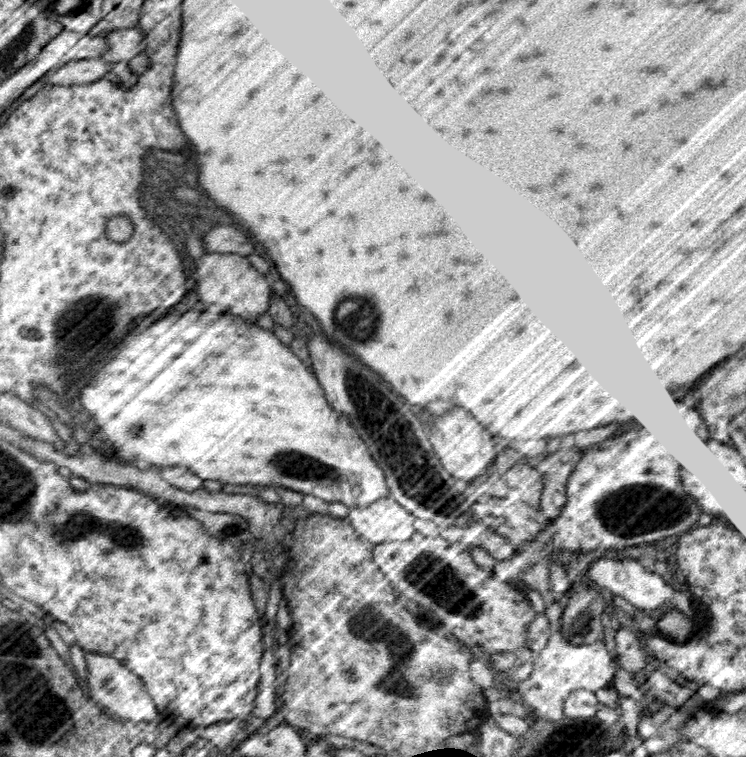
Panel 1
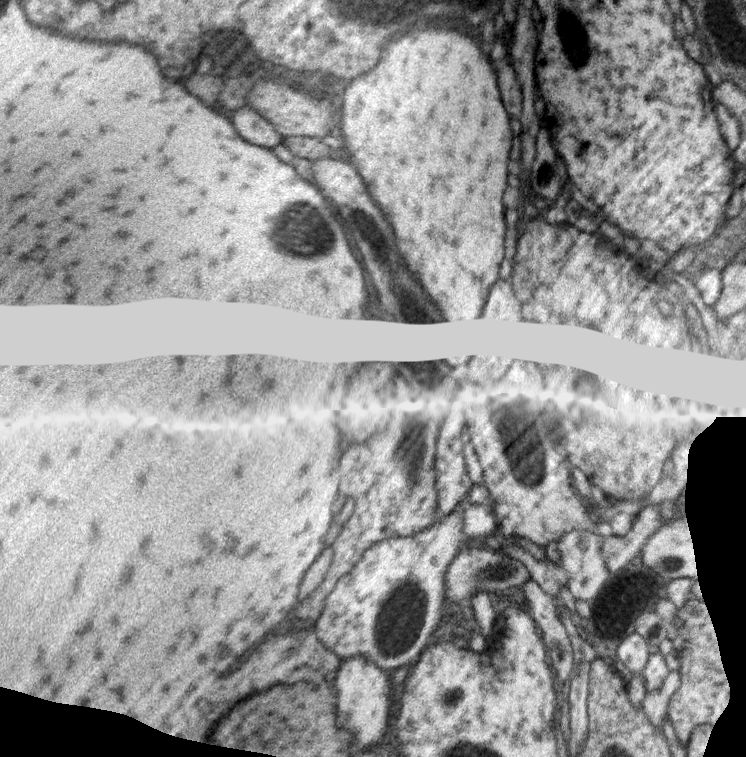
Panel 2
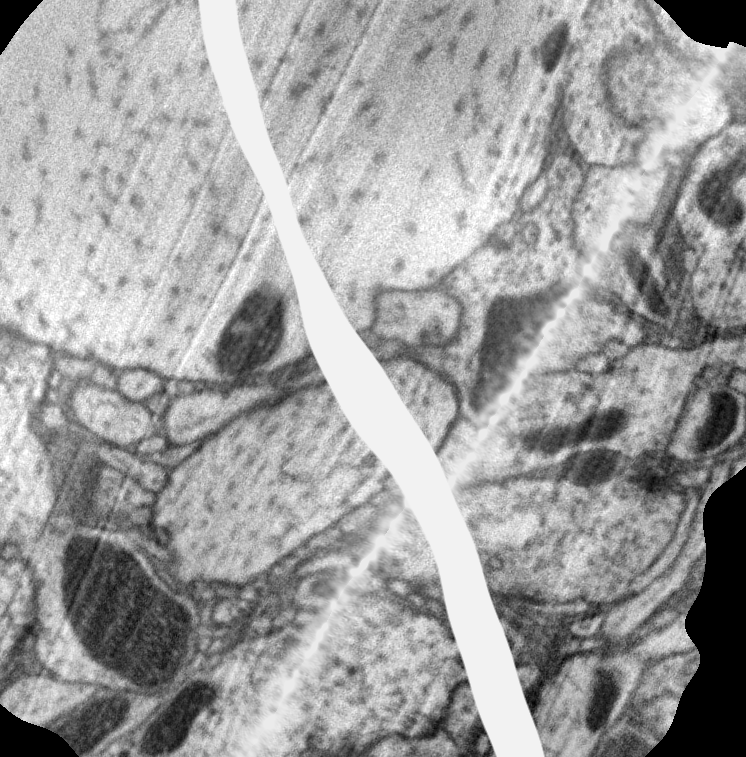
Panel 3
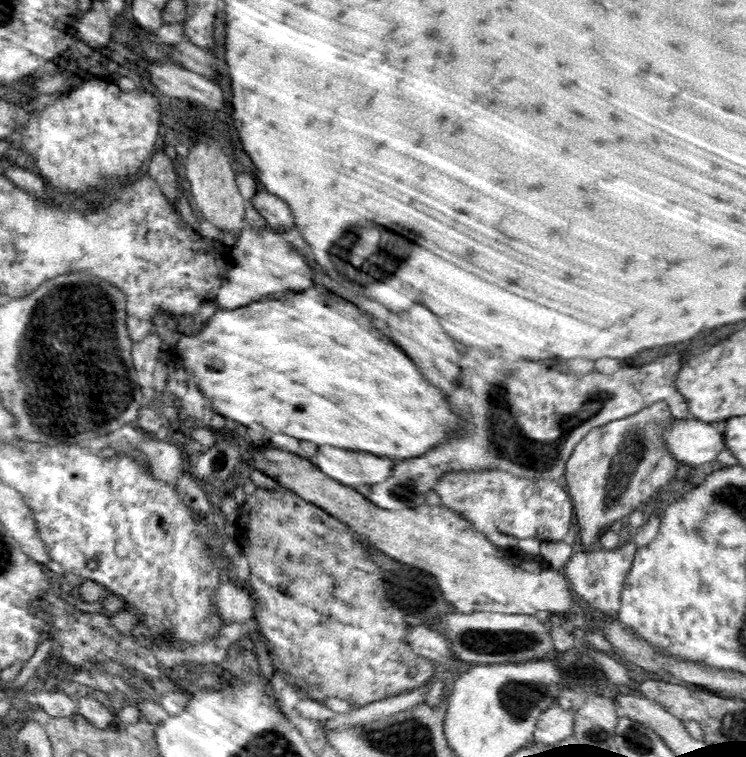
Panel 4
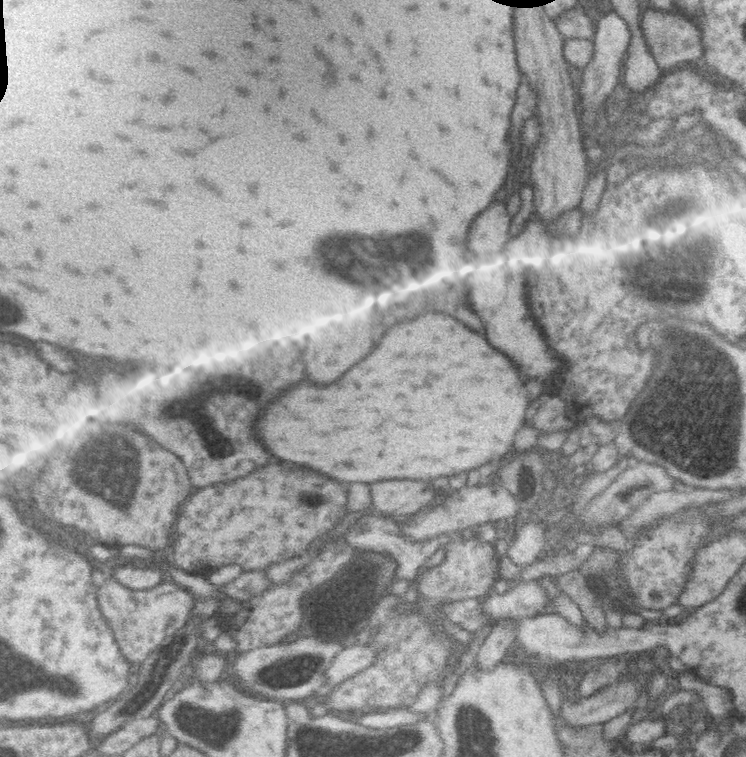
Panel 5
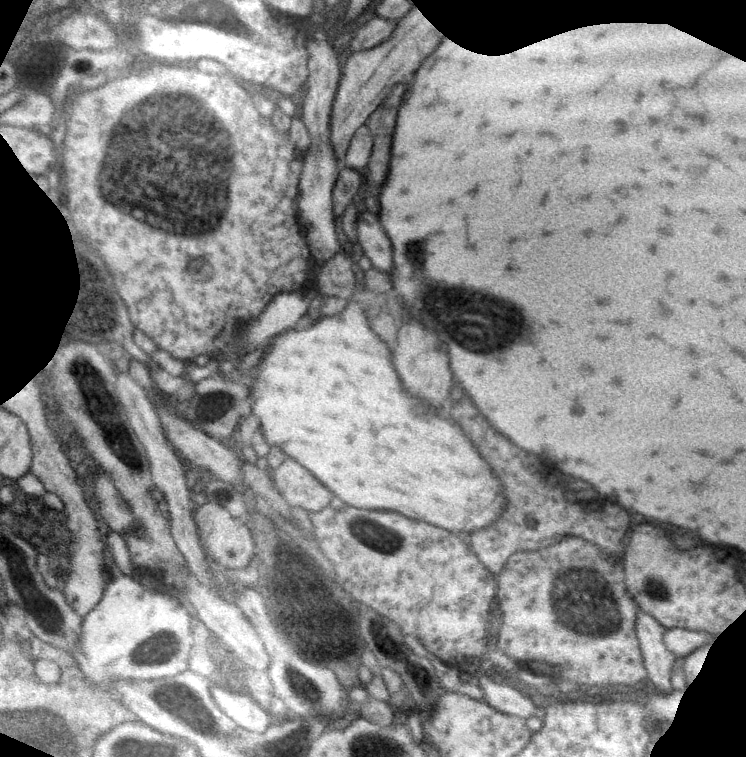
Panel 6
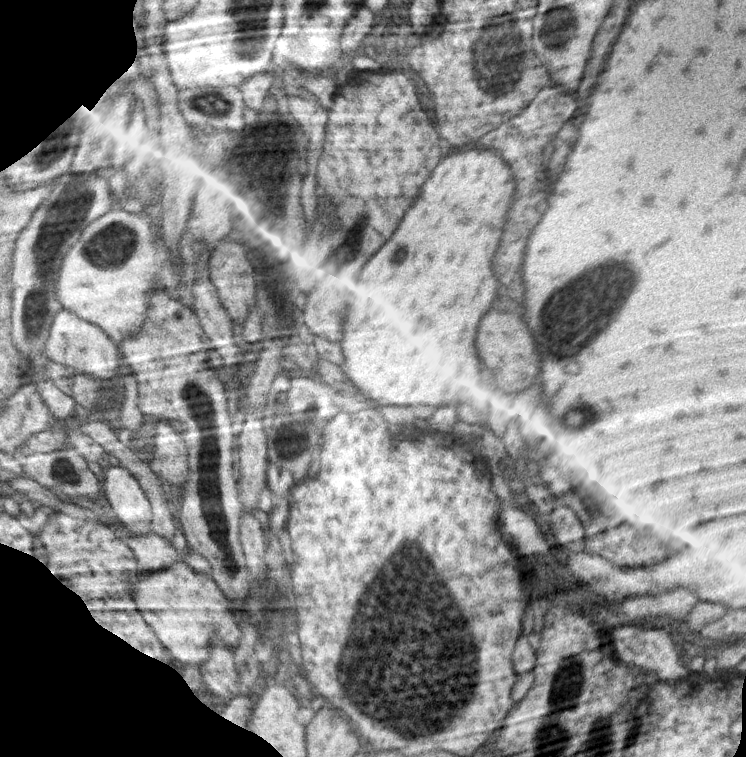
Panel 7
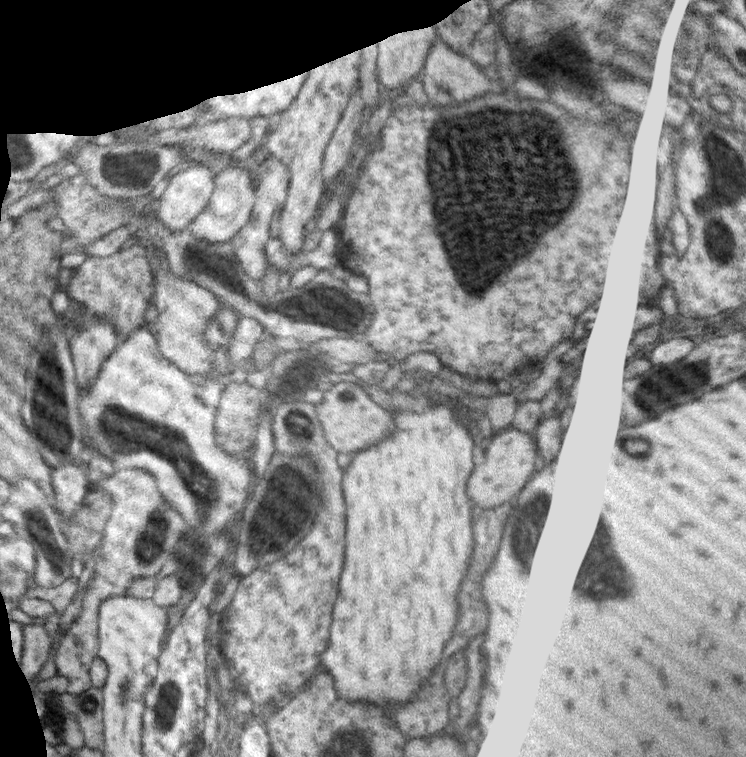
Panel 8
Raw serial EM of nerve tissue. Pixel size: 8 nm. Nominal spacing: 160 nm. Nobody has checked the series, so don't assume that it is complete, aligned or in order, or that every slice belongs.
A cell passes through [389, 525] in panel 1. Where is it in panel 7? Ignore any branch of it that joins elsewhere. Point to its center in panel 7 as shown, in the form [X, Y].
[323, 313]

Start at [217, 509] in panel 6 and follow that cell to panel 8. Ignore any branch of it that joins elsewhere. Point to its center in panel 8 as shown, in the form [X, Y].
[238, 415]

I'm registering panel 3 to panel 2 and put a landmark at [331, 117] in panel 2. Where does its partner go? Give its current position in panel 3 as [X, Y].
[160, 462]

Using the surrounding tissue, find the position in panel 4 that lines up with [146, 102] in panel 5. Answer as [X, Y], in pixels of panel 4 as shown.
[622, 99]

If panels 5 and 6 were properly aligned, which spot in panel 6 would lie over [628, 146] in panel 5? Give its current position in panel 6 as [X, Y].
[269, 90]

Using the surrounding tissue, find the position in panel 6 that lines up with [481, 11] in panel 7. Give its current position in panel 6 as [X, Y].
[605, 651]

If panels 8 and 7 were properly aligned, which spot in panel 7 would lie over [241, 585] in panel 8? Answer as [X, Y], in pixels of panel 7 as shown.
[331, 140]

